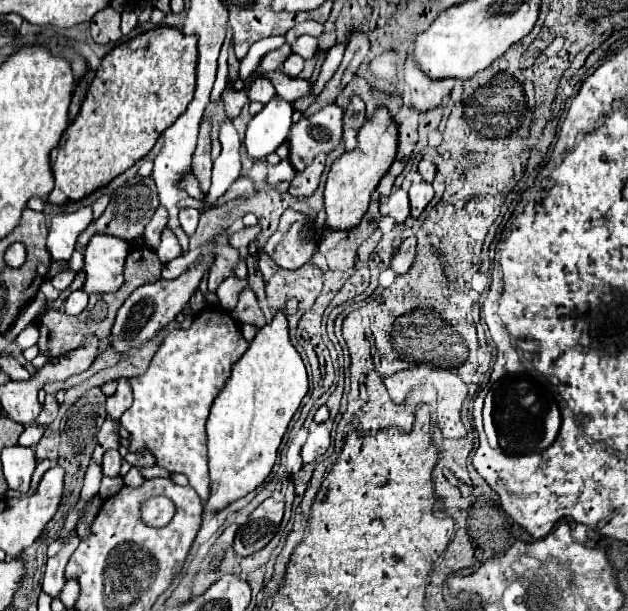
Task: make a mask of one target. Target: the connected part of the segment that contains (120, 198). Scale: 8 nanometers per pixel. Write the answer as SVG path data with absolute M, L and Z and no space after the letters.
M133 177L129 179L123 187L119 187L119 191L111 197L105 213L93 221L85 231L83 235L79 235L79 243L81 245L87 245L91 235L95 233L109 233L109 235L119 235L121 239L125 241L131 241L135 237L139 237L143 233L143 227L149 223L151 215L155 213L159 201L157 201L157 189L155 189L155 181L151 177Z

